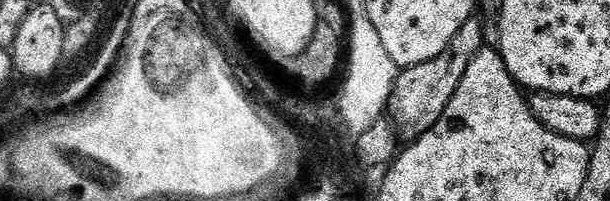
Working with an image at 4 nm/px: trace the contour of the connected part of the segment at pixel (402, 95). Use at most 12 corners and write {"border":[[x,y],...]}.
{"border":[[479,19],[442,55],[399,70],[388,109],[405,138],[442,119],[485,45]]}

